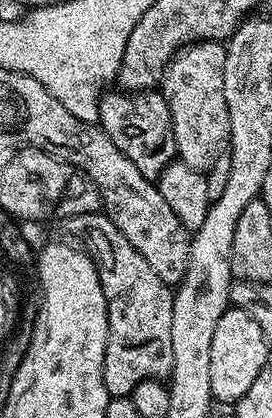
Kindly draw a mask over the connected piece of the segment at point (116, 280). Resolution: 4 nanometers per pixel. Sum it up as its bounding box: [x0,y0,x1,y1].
[73,211,175,398]

